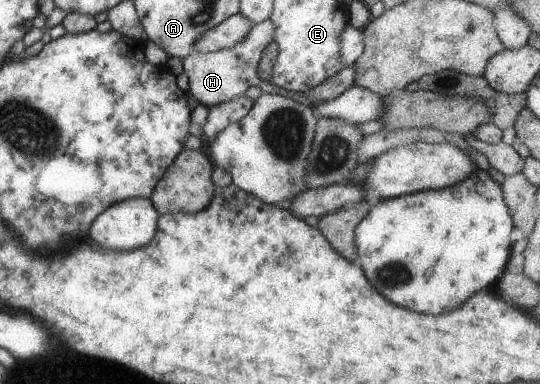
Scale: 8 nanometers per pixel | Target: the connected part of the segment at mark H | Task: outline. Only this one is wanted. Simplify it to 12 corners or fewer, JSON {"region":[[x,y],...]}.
{"region":[[255,24],[231,49],[182,59],[187,92],[213,107],[260,86],[275,24]]}

